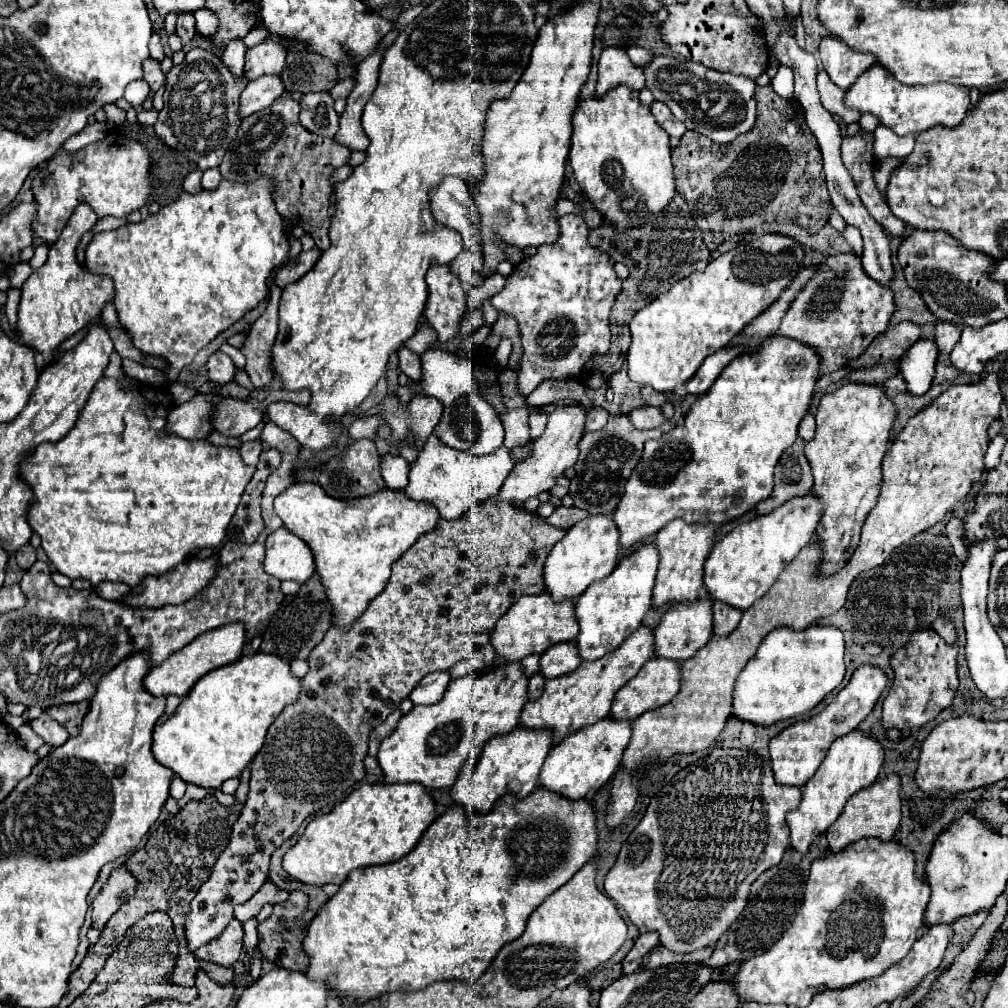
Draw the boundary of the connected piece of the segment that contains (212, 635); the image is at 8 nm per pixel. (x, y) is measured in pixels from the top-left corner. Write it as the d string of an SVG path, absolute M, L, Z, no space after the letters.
M240 622L236 624L226 624L226 626L220 626L212 632L206 632L204 636L196 638L192 644L188 644L186 648L182 648L180 652L172 654L168 660L164 660L160 666L154 666L148 676L144 676L144 688L146 692L150 692L152 696L178 696L178 698L184 698L192 686L202 678L206 676L206 672L212 672L220 666L226 666L226 664L232 664L234 660L238 660L242 656L242 646L244 646L244 626Z

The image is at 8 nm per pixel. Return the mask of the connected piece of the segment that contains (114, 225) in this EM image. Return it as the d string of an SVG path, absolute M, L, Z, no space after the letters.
M106 216L103 219L97 220L92 230L94 232L99 233L102 231L111 231L116 230L122 226L128 224L127 218L115 218L112 216Z

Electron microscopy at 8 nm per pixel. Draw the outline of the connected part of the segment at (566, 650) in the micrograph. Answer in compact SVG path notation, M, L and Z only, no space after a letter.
M564 642L564 644L556 644L552 648L548 648L542 656L540 656L540 674L550 680L550 678L558 678L564 676L566 672L572 672L580 666L580 656L576 656L578 648L574 642Z

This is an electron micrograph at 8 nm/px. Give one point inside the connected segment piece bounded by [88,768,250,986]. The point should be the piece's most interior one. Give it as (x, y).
(172, 866)

